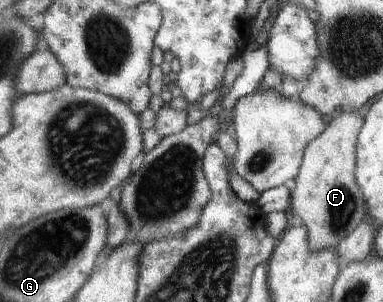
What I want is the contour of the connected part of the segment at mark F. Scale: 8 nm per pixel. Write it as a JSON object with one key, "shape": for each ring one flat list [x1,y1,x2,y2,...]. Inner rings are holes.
{"shape":[[339,111,328,121,326,129,306,145,302,154,294,189,289,191,290,215,296,214,304,227,310,251,334,249,358,223,366,218,364,198,354,181,356,138,363,119,353,111]]}

